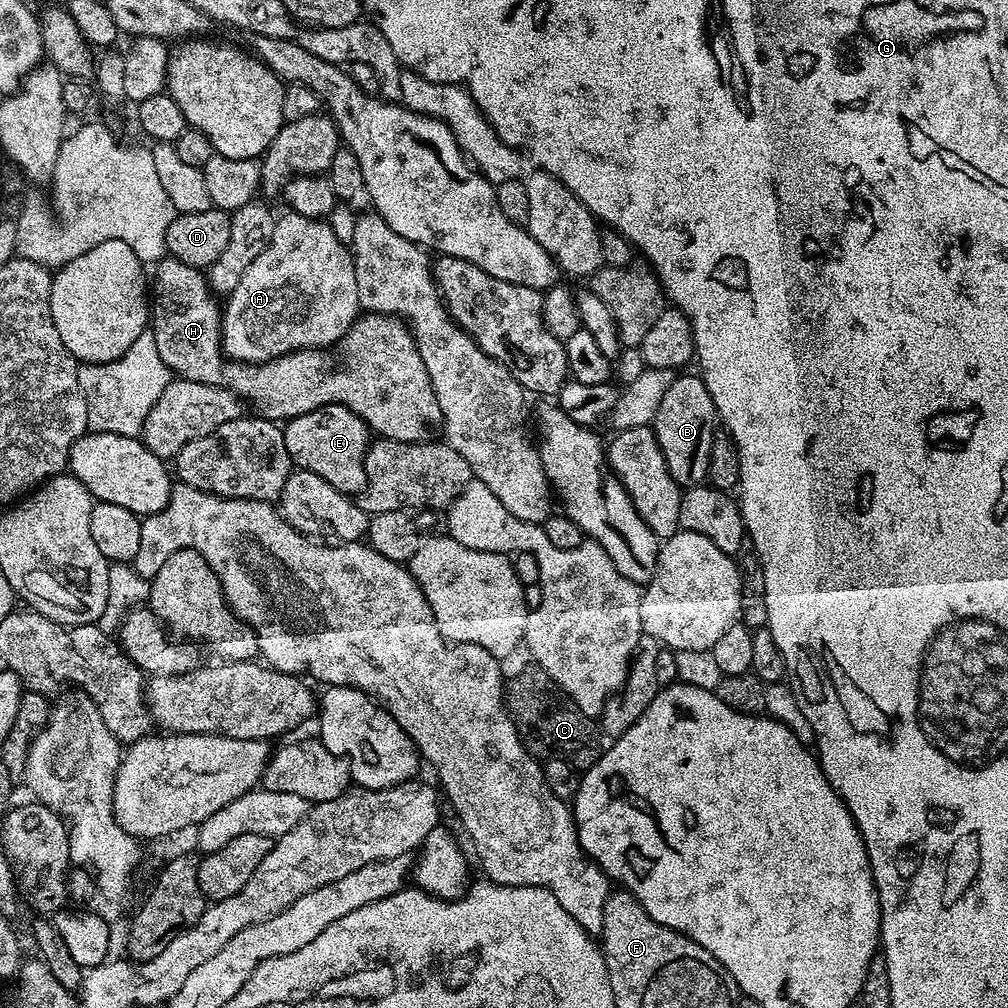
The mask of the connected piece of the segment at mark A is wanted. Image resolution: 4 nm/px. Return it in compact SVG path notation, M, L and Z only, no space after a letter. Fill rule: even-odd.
M291 210L285 213L284 217L281 215L277 219L266 250L250 262L246 274L242 274L242 282L227 293L228 305L223 305L220 318L220 338L222 351L229 361L264 364L304 348L327 349L340 341L353 321L361 315L358 278L349 245L343 244L324 220L306 218Z

